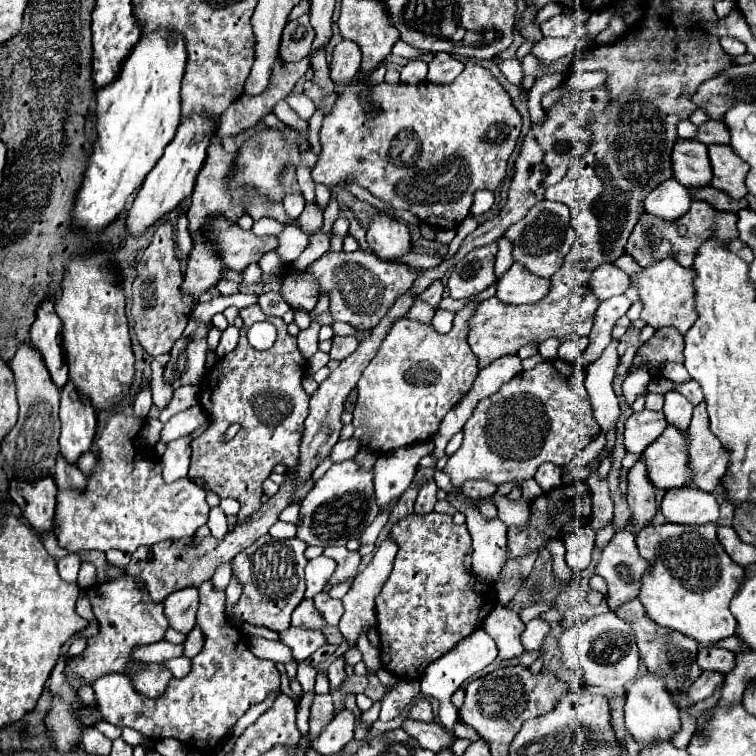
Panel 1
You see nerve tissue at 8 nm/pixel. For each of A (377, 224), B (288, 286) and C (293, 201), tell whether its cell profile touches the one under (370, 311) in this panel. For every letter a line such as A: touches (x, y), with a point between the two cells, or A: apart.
A: touches (381, 257)
B: touches (315, 280)
C: apart

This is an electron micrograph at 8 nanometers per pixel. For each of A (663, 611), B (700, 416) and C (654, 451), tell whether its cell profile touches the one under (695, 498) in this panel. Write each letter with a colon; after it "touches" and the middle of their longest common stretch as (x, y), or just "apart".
A: touches (690, 524)
B: touches (700, 489)
C: touches (677, 487)

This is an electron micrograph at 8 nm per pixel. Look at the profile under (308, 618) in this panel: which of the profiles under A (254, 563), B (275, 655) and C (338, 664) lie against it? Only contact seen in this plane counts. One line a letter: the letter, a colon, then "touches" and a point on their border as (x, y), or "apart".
A: touches (294, 610)
B: apart
C: apart

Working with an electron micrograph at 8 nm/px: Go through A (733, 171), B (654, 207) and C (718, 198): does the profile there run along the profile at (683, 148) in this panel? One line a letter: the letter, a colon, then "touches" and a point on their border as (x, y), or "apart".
A: touches (709, 165)
B: touches (680, 183)
C: touches (698, 186)

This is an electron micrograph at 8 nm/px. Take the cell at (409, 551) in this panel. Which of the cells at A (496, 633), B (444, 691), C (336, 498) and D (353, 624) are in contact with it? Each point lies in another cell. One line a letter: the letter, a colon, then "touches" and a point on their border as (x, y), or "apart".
A: touches (488, 614)
B: touches (447, 651)
C: apart
D: touches (386, 578)

